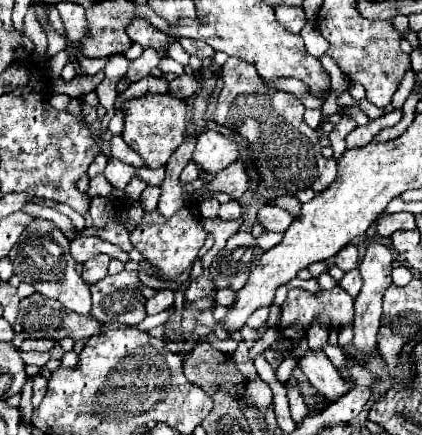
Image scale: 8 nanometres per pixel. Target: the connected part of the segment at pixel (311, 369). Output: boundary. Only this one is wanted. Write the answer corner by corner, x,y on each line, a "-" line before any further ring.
307,352
299,358
299,368
319,390
319,394
323,394
323,398
329,402
335,402
351,388
351,384
339,374
339,370
323,352

